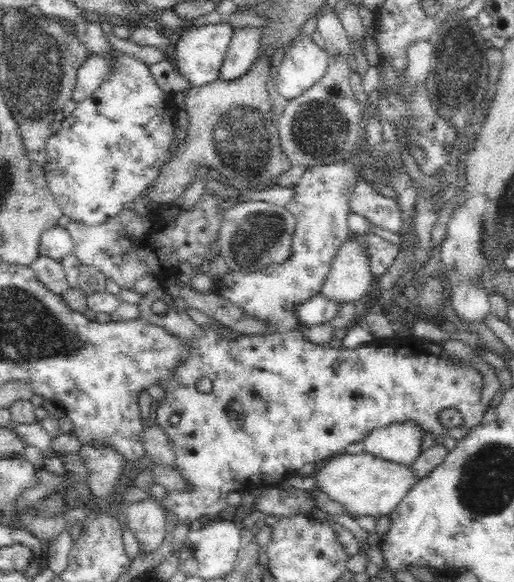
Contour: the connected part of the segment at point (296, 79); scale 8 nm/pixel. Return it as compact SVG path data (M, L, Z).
M297 36L273 72L281 98L291 100L301 96L325 74L327 60L327 52L313 43L311 36Z

